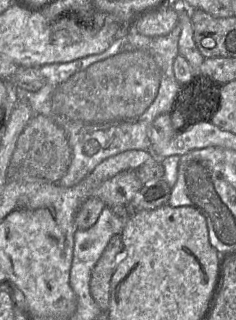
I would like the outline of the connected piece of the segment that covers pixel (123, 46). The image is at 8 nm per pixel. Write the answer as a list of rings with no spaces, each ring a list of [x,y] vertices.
[[[178,22],[170,33],[163,36],[149,37],[139,34],[138,32],[131,32],[126,35],[119,33],[108,49],[101,54],[88,55],[83,58],[79,58],[72,62],[67,63],[54,63],[46,64],[39,68],[40,73],[45,78],[45,85],[36,92],[30,92],[26,90],[18,90],[18,101],[26,102],[31,107],[35,115],[44,115],[53,120],[59,127],[61,127],[68,139],[69,146],[71,148],[72,157],[71,163],[66,174],[59,180],[58,184],[63,187],[72,187],[78,184],[83,178],[85,178],[92,170],[100,164],[102,161],[120,154],[128,150],[150,150],[151,141],[148,137],[148,128],[156,117],[161,114],[168,113],[172,107],[175,95],[179,89],[180,83],[176,80],[173,72],[173,62],[178,52],[178,42],[181,33],[181,24]]]

